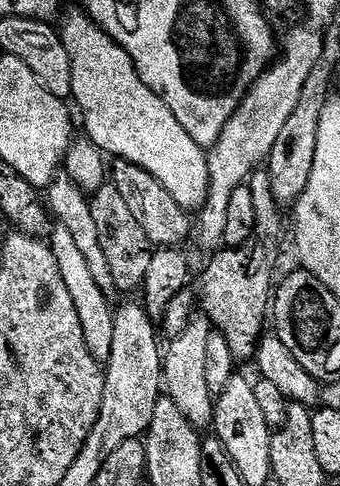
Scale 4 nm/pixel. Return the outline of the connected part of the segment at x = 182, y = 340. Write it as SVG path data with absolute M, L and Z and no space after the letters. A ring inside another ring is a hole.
M205 316L191 317L185 323L182 335L171 344L170 347L165 347L164 350L164 390L168 395L170 393L169 401L178 409L180 413L185 416L187 420L192 423L195 430L202 432L204 428L213 427L214 424L214 408L216 405L215 395L210 393L207 381L207 345L208 336L212 331L209 318Z

